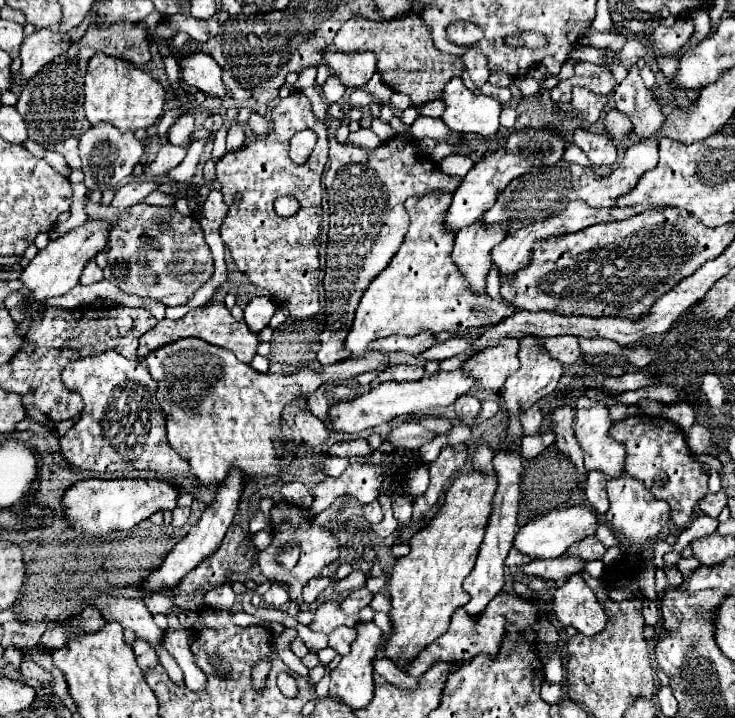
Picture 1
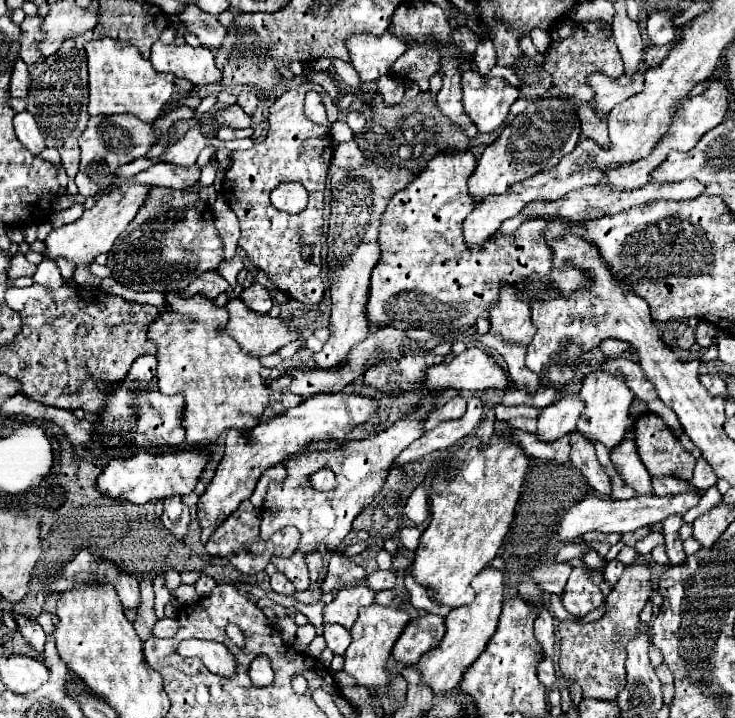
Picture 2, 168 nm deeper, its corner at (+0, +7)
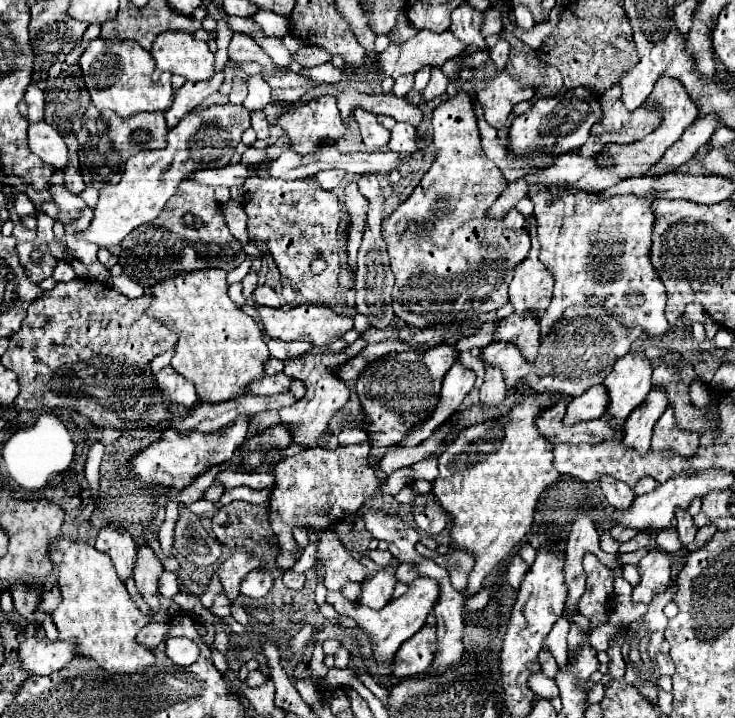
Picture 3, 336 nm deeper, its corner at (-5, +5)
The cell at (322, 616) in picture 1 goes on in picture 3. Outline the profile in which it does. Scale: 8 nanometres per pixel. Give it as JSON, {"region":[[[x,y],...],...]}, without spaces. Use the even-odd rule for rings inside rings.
{"region":[[[395,559],[389,567],[377,571],[373,577],[365,579],[361,583],[361,597],[357,601],[357,605],[365,605],[371,609],[381,609],[385,607],[385,603],[389,603],[391,595],[393,595],[393,587],[395,587],[395,579],[393,579],[393,569],[397,569],[399,561]]]}

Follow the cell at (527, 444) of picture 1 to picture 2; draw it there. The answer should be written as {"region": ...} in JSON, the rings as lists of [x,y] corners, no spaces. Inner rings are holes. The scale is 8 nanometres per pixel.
{"region":[[[564,395],[556,403],[542,409],[538,417],[538,439],[554,441],[576,429],[576,421],[584,411],[584,401],[578,395]]]}

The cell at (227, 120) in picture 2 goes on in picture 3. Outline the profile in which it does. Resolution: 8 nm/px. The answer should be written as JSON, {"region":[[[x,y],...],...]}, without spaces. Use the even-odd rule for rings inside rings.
{"region":[[[211,105],[201,113],[185,115],[179,125],[169,131],[165,149],[139,151],[127,161],[121,181],[115,185],[107,185],[99,193],[99,203],[93,211],[91,225],[85,231],[77,231],[75,237],[105,249],[119,245],[133,229],[153,221],[161,213],[165,201],[175,195],[179,181],[187,179],[191,171],[217,169],[229,165],[229,159],[235,153],[241,135],[249,127],[251,113],[243,105]]]}

